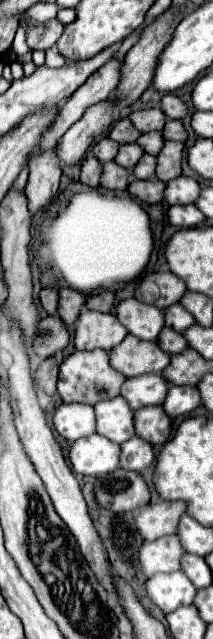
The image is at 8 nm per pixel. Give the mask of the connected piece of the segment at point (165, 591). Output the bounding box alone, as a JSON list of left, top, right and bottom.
[146,572,196,612]

